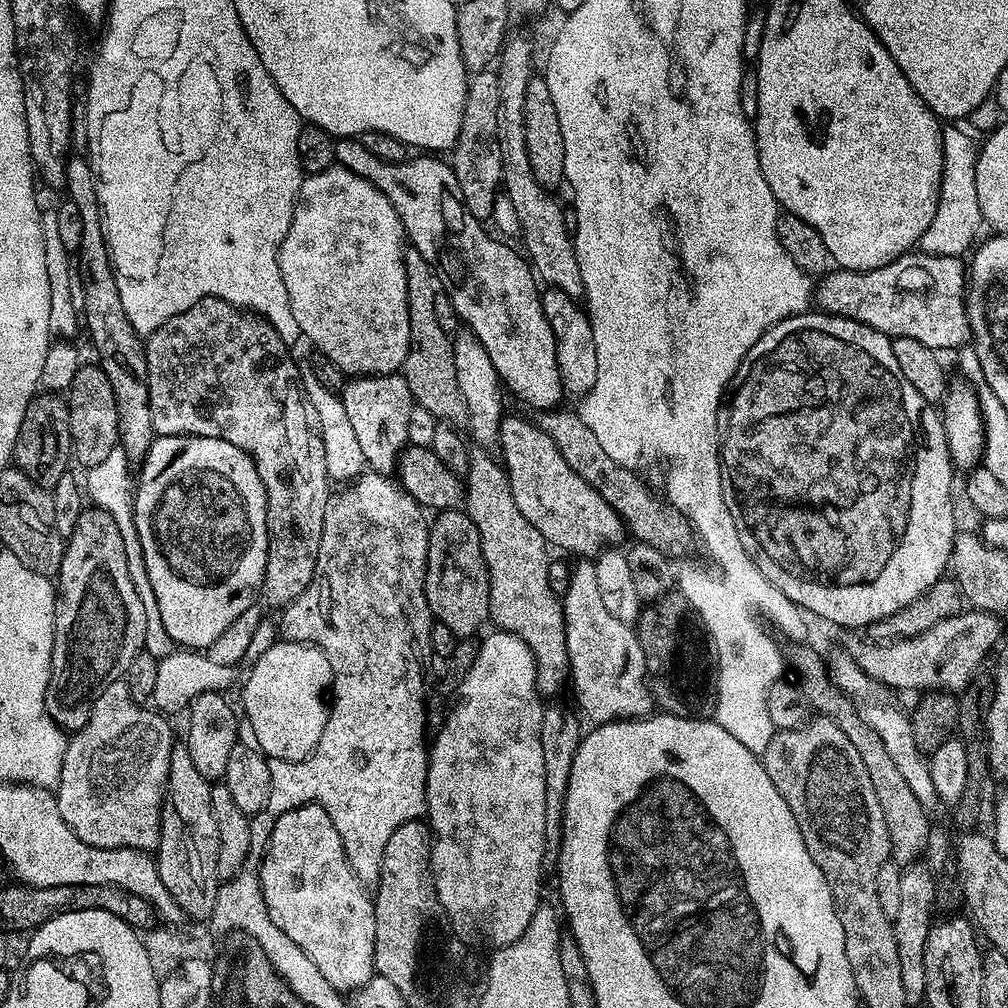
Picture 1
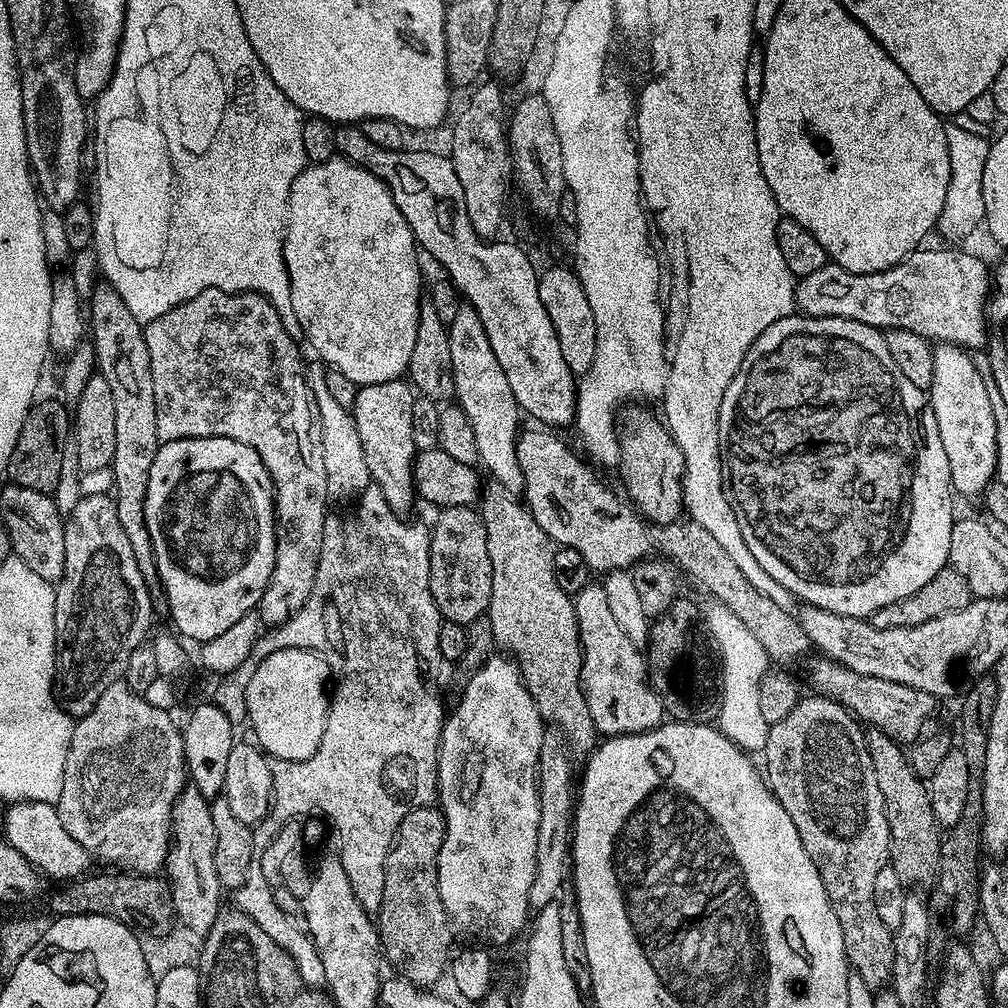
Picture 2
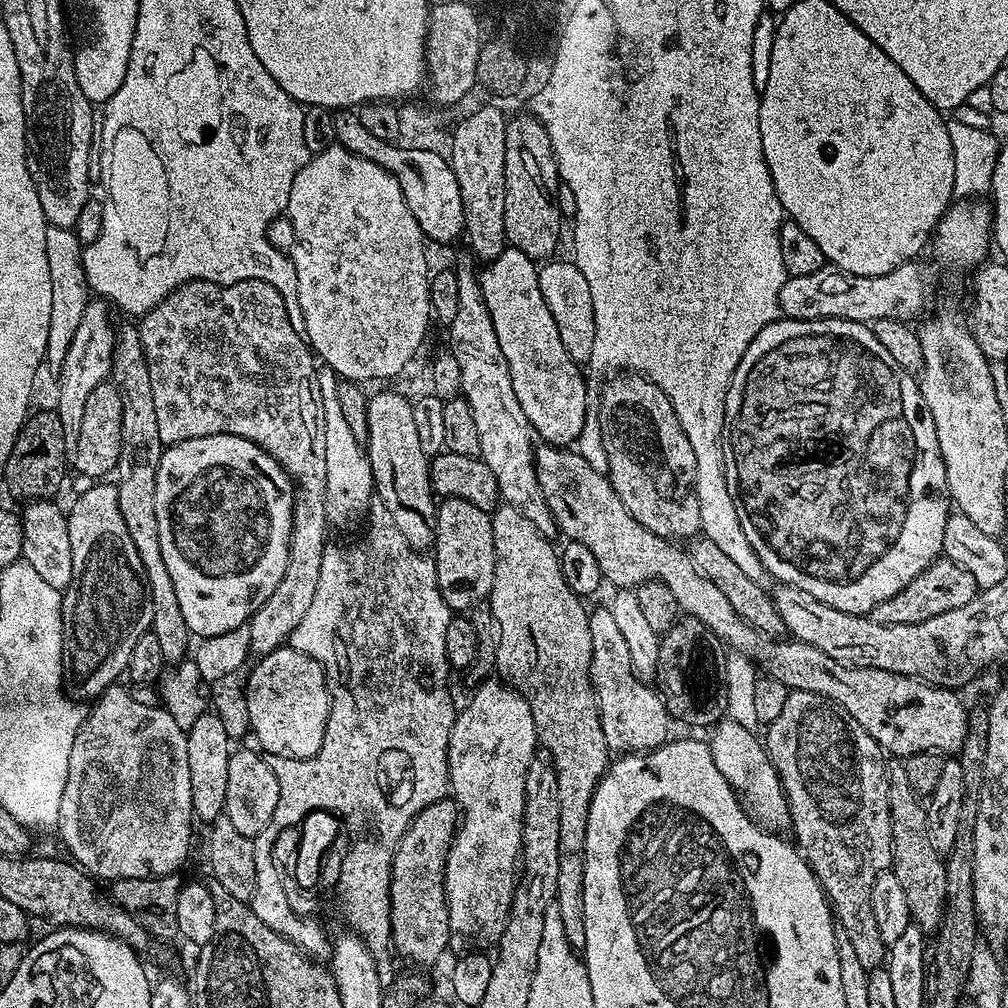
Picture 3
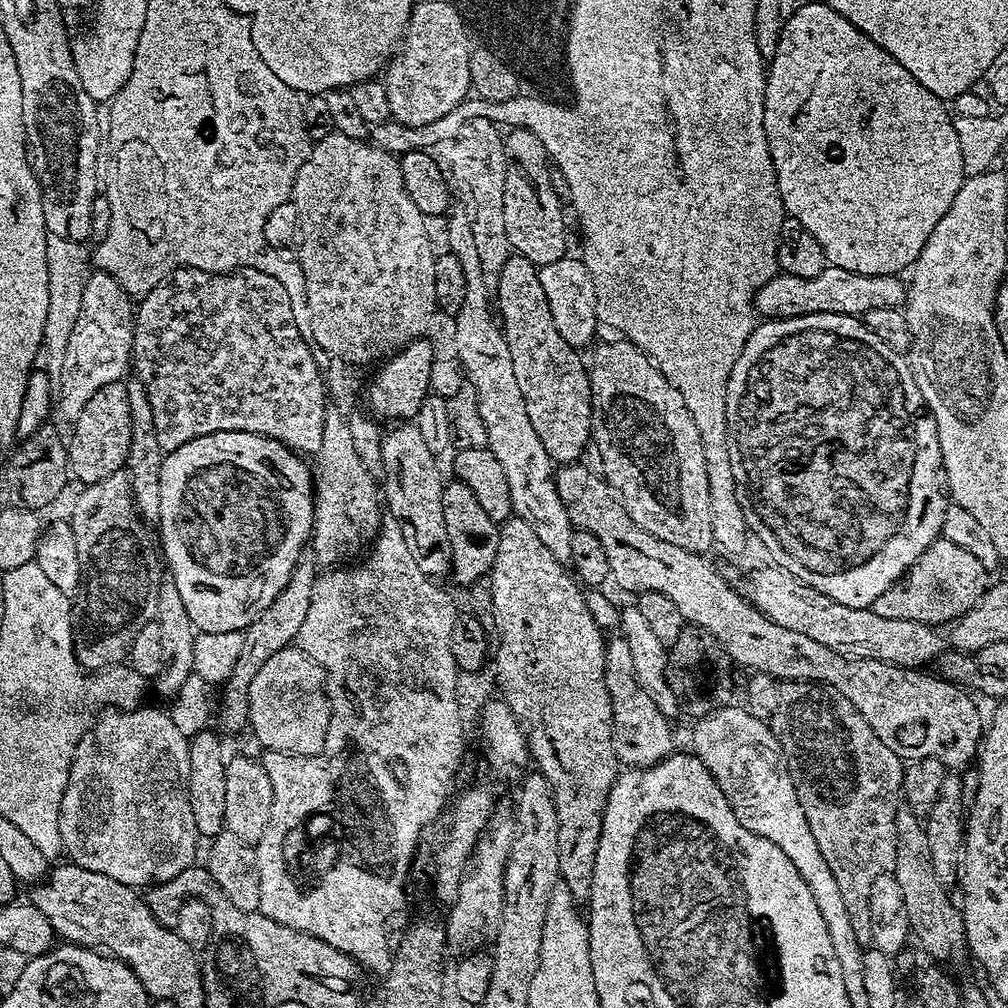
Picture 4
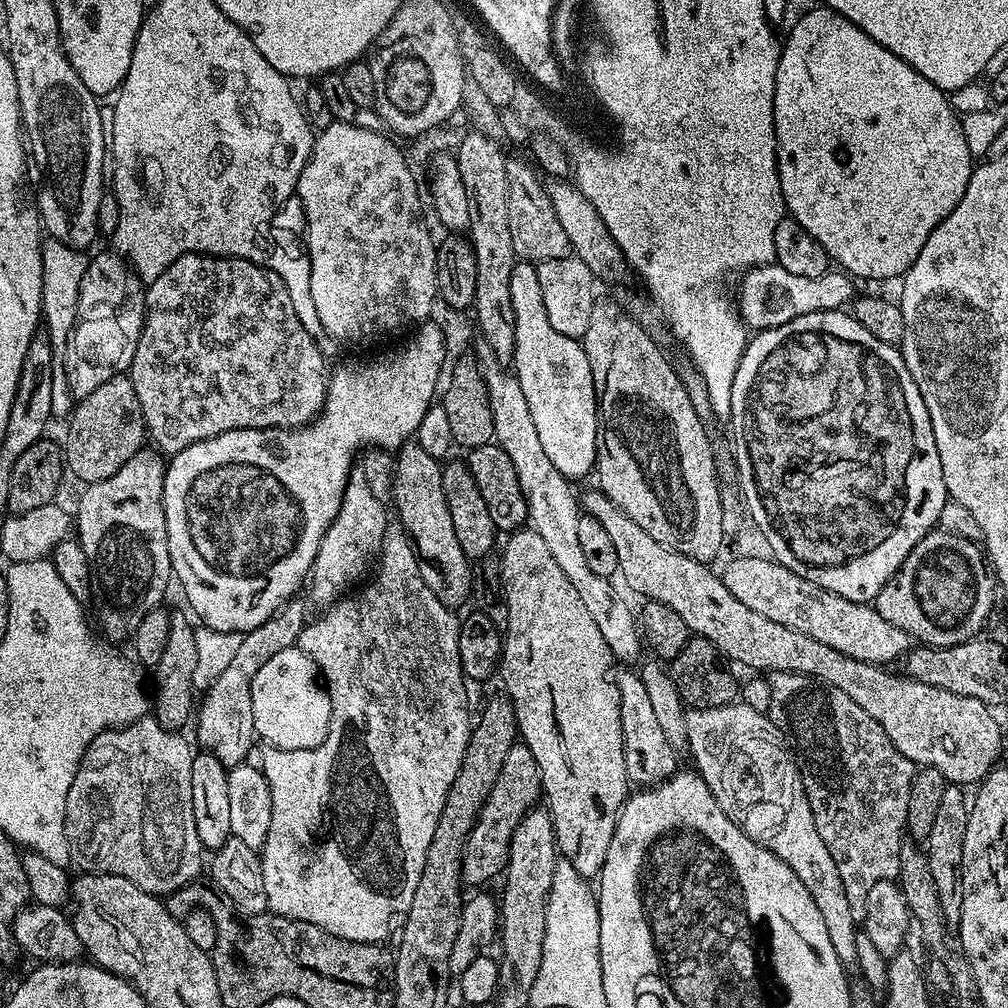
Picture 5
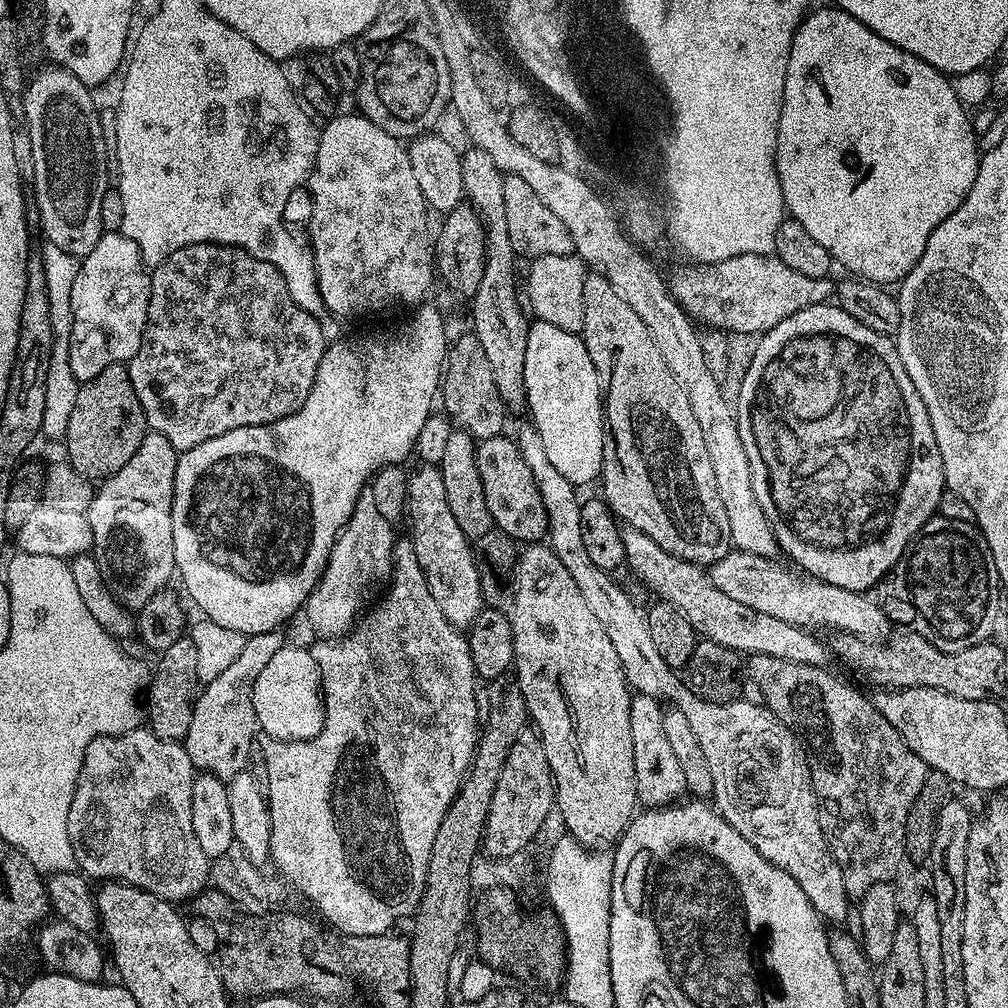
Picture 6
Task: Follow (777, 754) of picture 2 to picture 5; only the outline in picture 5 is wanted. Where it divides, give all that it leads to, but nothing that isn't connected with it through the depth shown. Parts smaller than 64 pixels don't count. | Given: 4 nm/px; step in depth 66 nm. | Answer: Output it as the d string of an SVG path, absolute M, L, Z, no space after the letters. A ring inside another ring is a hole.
M774 672L767 679L770 682L767 715L794 741L800 779L804 781L810 810L814 814L814 826L818 826L818 834L822 834L822 842L826 842L834 866L838 866L838 878L842 878L846 899L850 901L850 914L857 922L862 922L866 918L866 898L870 889L877 882L899 877L900 848L906 843L908 826L906 810L910 806L910 786L916 777L917 765L897 750L886 736L886 730L882 730L882 726L878 726L850 694L842 694L842 690L830 684L797 672Z

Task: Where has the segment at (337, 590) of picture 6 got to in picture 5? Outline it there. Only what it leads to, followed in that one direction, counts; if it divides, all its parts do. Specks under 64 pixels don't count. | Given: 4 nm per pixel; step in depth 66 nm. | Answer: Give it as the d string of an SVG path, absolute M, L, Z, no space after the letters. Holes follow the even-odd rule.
M353 471L348 478L348 491L340 503L340 513L334 518L332 527L326 530L322 538L323 545L318 546L314 580L316 576L316 600L324 604L320 606L331 605L337 597L347 593L348 584L354 583L356 576L363 574L368 560L375 561L379 557L380 547L384 544L383 537L388 533L390 523L390 517L380 510L382 503L373 497L373 491L362 472Z

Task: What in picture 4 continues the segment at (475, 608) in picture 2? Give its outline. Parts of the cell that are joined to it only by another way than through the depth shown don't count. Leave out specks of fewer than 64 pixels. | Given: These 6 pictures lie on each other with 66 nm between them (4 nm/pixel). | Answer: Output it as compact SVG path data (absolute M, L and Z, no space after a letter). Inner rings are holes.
M449 479L442 490L442 518L446 518L446 536L450 538L452 551L451 579L471 586L487 577L498 554L500 525L494 522L494 518L488 517L486 510L482 510L474 490L470 490L470 486L466 486L460 480Z

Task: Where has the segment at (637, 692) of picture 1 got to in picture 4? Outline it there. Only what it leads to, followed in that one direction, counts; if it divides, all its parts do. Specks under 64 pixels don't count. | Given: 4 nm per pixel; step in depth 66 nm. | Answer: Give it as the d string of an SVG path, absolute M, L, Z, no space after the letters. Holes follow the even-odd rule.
M623 638L609 639L604 649L604 677L606 690L612 702L612 737L617 761L629 769L653 768L667 756L673 755L673 725L654 706L650 694L638 686L638 677L634 674L634 661L630 655L630 646Z

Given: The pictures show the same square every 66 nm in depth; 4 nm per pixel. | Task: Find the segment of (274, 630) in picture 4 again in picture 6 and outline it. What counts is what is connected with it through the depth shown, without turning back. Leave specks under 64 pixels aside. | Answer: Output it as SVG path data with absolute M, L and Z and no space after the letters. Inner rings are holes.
M274 631L247 637L238 658L234 658L234 663L222 670L218 678L207 681L199 689L194 719L182 741L186 754L190 754L193 769L227 782L249 767L252 743L258 737L254 714L254 682L258 682L258 674L262 674L262 669L270 663L270 658L274 658L278 650L286 647L286 640L280 635L279 631Z

